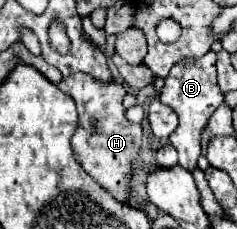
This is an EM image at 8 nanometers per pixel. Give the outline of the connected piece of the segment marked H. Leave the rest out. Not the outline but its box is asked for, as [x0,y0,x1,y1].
[58,74,142,202]

